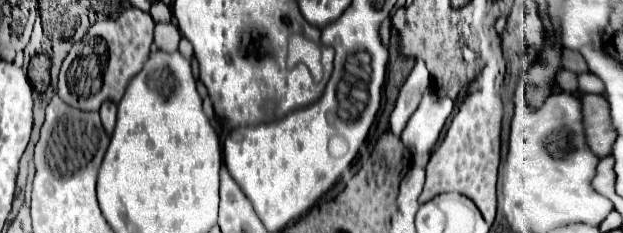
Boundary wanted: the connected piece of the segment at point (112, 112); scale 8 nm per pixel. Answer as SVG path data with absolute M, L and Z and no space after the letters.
M110 101L102 103L102 107L100 107L100 117L102 117L102 125L104 125L106 133L112 135L114 125L116 125L116 103L110 103Z

